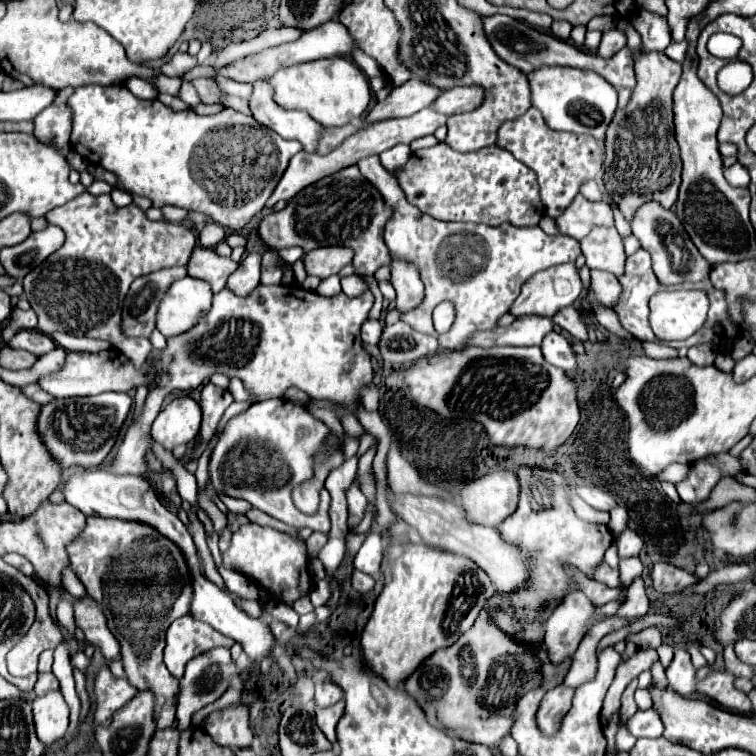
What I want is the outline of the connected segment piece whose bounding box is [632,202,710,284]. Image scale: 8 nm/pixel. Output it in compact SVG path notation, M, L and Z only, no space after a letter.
M648 202L638 208L632 220L632 232L640 240L642 248L652 256L652 268L656 278L662 284L682 284L682 282L700 282L710 276L708 262L702 258L698 248L692 244L690 236L684 232L680 220L672 210L664 210L658 202Z

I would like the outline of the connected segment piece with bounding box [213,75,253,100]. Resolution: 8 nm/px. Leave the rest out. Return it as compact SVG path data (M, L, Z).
M217 75L213 77L218 84L218 87L228 95L241 97L248 100L253 90L253 84L240 83L229 78Z

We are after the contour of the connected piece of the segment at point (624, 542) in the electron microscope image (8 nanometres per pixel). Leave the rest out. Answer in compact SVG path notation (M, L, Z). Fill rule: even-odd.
M627 527L619 536L616 536L614 544L617 546L620 559L624 559L639 556L644 540L639 540L638 533L634 529Z

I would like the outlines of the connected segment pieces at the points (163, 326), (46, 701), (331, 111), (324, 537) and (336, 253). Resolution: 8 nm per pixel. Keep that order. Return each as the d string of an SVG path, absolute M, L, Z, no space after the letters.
M186 276L170 286L158 308L158 330L170 338L190 330L212 306L212 288L200 280Z
M48 692L42 698L34 698L34 726L40 742L52 746L68 728L68 704L60 692Z
M322 58L312 62L280 68L268 80L276 92L276 102L288 110L304 110L322 126L344 126L362 116L370 102L370 86L366 76L348 58Z
M312 532L312 536L306 540L306 550L310 558L316 558L320 548L328 542L328 534L320 534L320 532Z
M342 246L316 248L316 250L310 250L308 254L304 254L304 270L306 270L306 274L318 276L318 278L328 278L339 272L340 278L343 278L356 274L354 267L348 265L352 262L352 256L354 256L354 252L350 248L342 248Z

